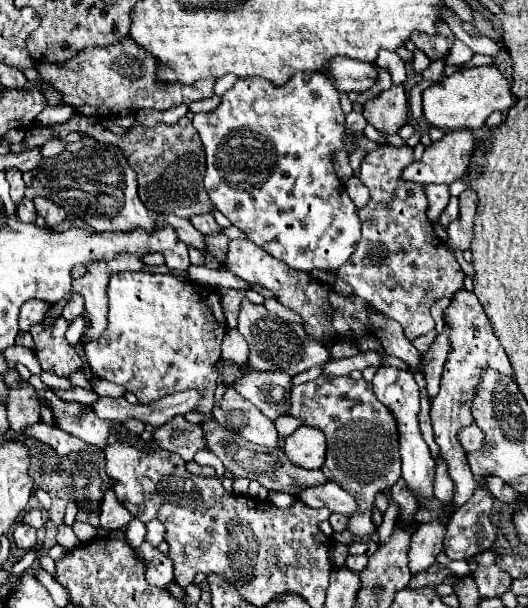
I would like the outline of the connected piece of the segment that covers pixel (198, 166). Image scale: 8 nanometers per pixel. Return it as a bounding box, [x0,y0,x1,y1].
[25,117,213,219]

